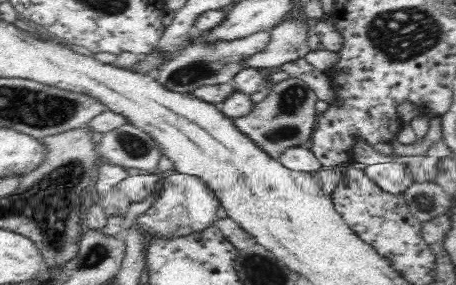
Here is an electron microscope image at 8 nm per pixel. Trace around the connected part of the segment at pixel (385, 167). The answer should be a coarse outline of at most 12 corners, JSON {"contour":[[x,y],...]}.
{"contour":[[383,162],[361,166],[365,175],[391,194],[414,182],[406,165]]}

